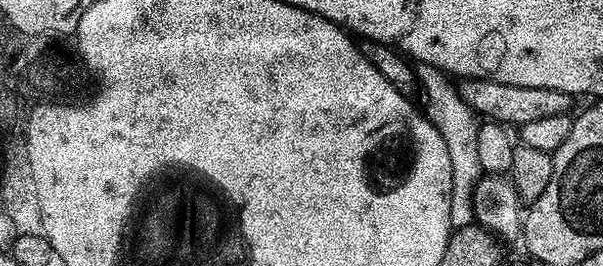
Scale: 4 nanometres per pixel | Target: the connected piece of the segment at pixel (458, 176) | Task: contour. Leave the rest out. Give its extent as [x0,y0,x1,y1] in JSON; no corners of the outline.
[412,62,482,230]

